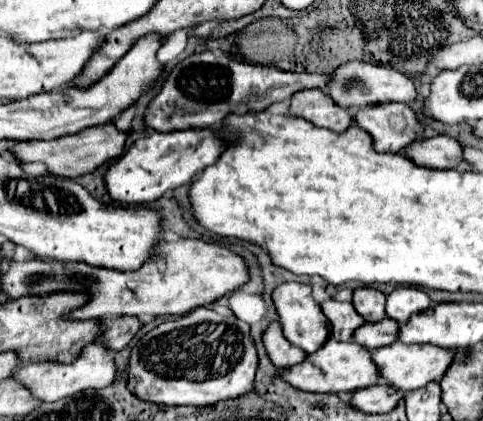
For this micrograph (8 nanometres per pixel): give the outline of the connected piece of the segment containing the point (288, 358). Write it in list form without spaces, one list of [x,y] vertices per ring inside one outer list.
[[[271,322],[265,328],[263,344],[265,344],[265,350],[267,350],[269,358],[271,358],[271,362],[277,368],[285,368],[285,364],[299,364],[307,356],[301,348],[293,346],[289,340],[285,340],[279,322]]]

